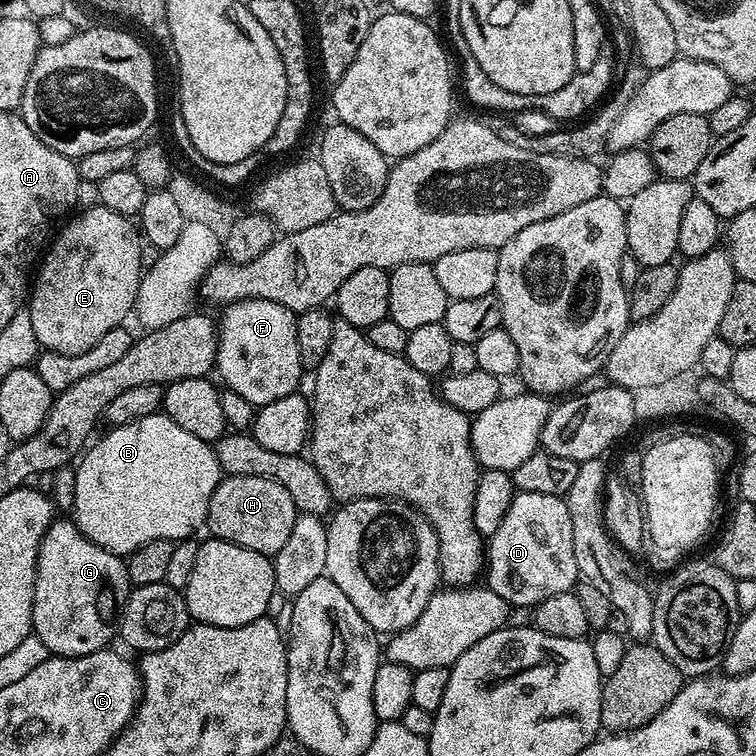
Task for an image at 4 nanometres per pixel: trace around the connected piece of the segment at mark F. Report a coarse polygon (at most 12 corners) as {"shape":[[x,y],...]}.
{"shape":[[223,309],[215,371],[253,406],[301,386],[296,316]]}

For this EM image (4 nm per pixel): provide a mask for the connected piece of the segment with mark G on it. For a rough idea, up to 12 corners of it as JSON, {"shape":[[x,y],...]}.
{"shape":[[53,519],[32,632],[53,656],[109,647],[128,565]]}

